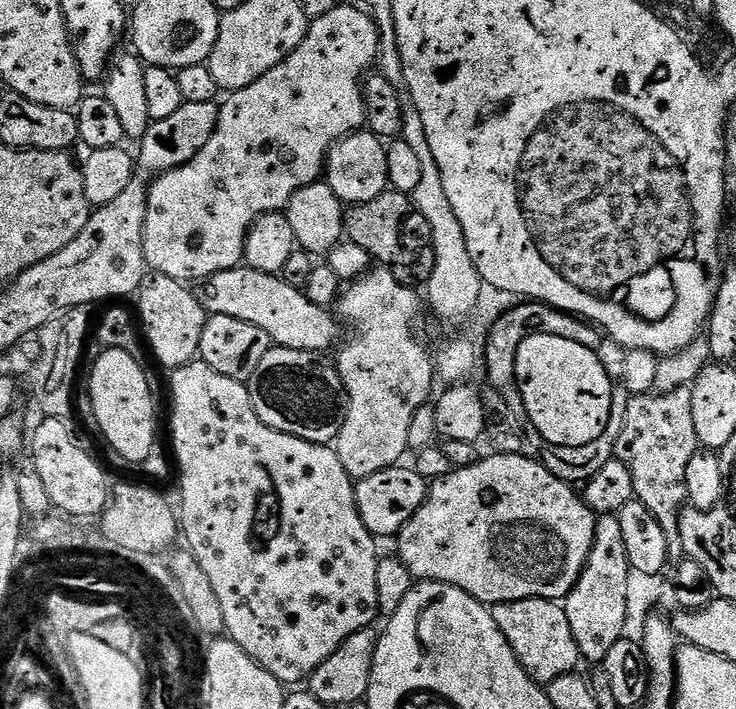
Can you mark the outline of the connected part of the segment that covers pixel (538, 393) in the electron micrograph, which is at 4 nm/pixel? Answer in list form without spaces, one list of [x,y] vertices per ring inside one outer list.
[[[534,334],[518,346],[515,361],[515,391],[522,398],[528,420],[546,442],[554,446],[584,446],[606,430],[614,405],[614,380],[607,376],[594,352],[570,342],[570,338]]]

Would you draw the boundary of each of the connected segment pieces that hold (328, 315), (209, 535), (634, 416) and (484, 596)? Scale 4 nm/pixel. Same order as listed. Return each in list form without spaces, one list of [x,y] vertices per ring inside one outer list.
[[[247,266],[231,268],[222,270],[222,274],[214,274],[209,280],[199,281],[195,293],[198,302],[208,311],[209,316],[226,314],[226,318],[242,318],[242,322],[250,322],[252,325],[266,330],[266,334],[270,334],[273,345],[278,348],[324,354],[327,353],[326,350],[332,343],[335,345],[341,339],[341,325],[338,323],[337,317],[329,309],[310,302],[310,298],[305,296],[301,289],[286,286],[286,282],[280,279],[279,275],[262,274]]]
[[[197,358],[197,359],[195,359],[195,360],[193,360],[193,361],[192,361],[192,363],[190,363],[190,364],[187,364],[187,365],[186,365],[186,366],[182,366],[182,367],[181,367],[181,368],[178,368],[178,369],[175,369],[175,371],[173,371],[173,372],[172,372],[172,373],[171,373],[171,376],[172,376],[172,448],[173,448],[173,449],[172,449],[172,448],[171,448],[171,451],[172,451],[172,452],[173,452],[173,453],[174,453],[174,464],[175,464],[175,467],[176,467],[176,468],[177,468],[177,469],[178,469],[178,476],[179,476],[179,472],[180,472],[180,504],[179,504],[179,503],[178,503],[178,528],[179,528],[179,531],[180,531],[180,532],[181,532],[181,533],[182,533],[182,540],[185,540],[185,542],[186,542],[186,543],[188,543],[188,544],[185,544],[185,545],[186,545],[186,548],[187,548],[187,551],[190,551],[190,552],[192,552],[192,553],[193,553],[193,554],[194,554],[194,558],[198,558],[198,566],[202,566],[202,570],[203,570],[203,572],[205,572],[205,574],[207,574],[207,576],[208,576],[208,577],[209,577],[209,578],[210,578],[210,582],[211,582],[211,583],[212,583],[212,585],[214,585],[214,594],[215,594],[215,595],[216,595],[216,596],[217,596],[217,598],[218,598],[218,603],[220,603],[220,605],[221,605],[221,606],[222,606],[222,618],[223,618],[223,619],[224,619],[224,632],[225,632],[225,633],[226,633],[226,636],[227,636],[227,639],[230,639],[230,640],[232,640],[232,641],[233,641],[233,642],[234,642],[234,643],[236,643],[236,644],[237,644],[237,645],[238,645],[238,646],[242,646],[242,650],[243,650],[243,651],[244,651],[244,652],[245,652],[245,653],[246,653],[246,654],[247,654],[247,655],[248,655],[248,656],[249,656],[249,657],[250,657],[250,658],[254,658],[254,662],[258,662],[258,666],[262,666],[262,670],[266,670],[266,671],[267,671],[267,672],[269,672],[269,673],[270,673],[270,674],[274,674],[274,678],[278,678],[278,682],[279,682],[279,683],[280,683],[280,684],[282,684],[282,685],[285,685],[285,686],[296,686],[296,685],[299,685],[299,684],[296,684],[296,683],[298,683],[298,682],[299,682],[299,680],[300,680],[300,683],[301,683],[301,682],[304,682],[304,681],[307,681],[307,679],[308,679],[308,677],[310,677],[310,676],[312,676],[312,675],[313,675],[313,674],[314,674],[314,670],[315,670],[315,669],[316,669],[316,668],[317,668],[317,667],[318,667],[318,666],[322,666],[322,662],[326,662],[326,658],[330,658],[330,654],[334,654],[334,650],[338,650],[338,646],[342,646],[342,642],[346,642],[346,638],[350,638],[350,634],[358,634],[358,630],[362,630],[362,629],[363,629],[363,628],[370,628],[370,627],[373,627],[373,625],[375,625],[375,624],[376,624],[376,623],[377,623],[377,622],[376,622],[376,621],[375,621],[375,620],[378,620],[378,617],[379,617],[379,616],[380,616],[380,607],[379,607],[379,606],[378,606],[378,553],[376,553],[376,544],[378,544],[378,540],[377,540],[377,537],[375,537],[375,536],[373,536],[373,535],[372,535],[372,532],[371,532],[371,531],[370,531],[370,530],[366,530],[366,526],[365,526],[365,525],[364,525],[364,523],[363,523],[363,522],[362,522],[362,518],[361,518],[361,517],[360,517],[360,515],[359,515],[359,514],[358,514],[358,506],[357,506],[357,505],[356,505],[356,486],[355,486],[355,483],[354,483],[354,481],[353,481],[353,479],[352,479],[352,475],[350,475],[350,474],[349,474],[349,472],[348,472],[348,471],[347,471],[347,470],[346,470],[346,466],[342,466],[342,462],[341,462],[341,461],[340,461],[340,459],[339,459],[339,458],[338,458],[338,454],[337,454],[337,453],[336,453],[336,450],[335,450],[335,447],[332,447],[332,446],[329,446],[329,445],[326,445],[326,444],[315,444],[315,443],[314,443],[314,442],[306,442],[306,441],[305,441],[305,440],[303,440],[303,439],[302,439],[302,438],[294,438],[294,437],[293,437],[293,436],[291,436],[291,435],[290,435],[290,434],[282,434],[282,433],[281,433],[281,432],[279,432],[279,431],[278,431],[278,430],[274,430],[274,429],[273,429],[273,428],[271,428],[271,427],[270,427],[270,426],[266,426],[266,422],[262,422],[262,418],[258,418],[258,414],[257,414],[257,413],[256,413],[256,411],[255,411],[255,410],[254,410],[254,402],[250,402],[250,394],[249,394],[249,393],[248,393],[248,386],[247,386],[247,383],[245,383],[245,381],[242,381],[242,380],[235,380],[235,379],[234,379],[234,378],[226,378],[226,374],[218,374],[218,370],[210,370],[210,366],[206,366],[206,365],[205,365],[205,364],[204,364],[204,362],[203,362],[203,360],[201,360],[201,359],[199,359],[199,358]]]
[[[691,391],[658,392],[632,396],[624,408],[625,426],[622,428],[615,450],[615,459],[630,470],[634,478],[634,497],[658,518],[664,531],[668,559],[679,562],[685,559],[682,534],[678,530],[678,517],[688,504],[686,469],[690,458],[701,447],[698,430],[694,430],[694,402]]]
[[[514,453],[491,455],[485,460],[484,457],[477,459],[475,464],[465,468],[455,469],[440,480],[431,481],[428,496],[424,499],[424,504],[418,510],[418,514],[414,514],[414,518],[410,518],[410,522],[406,522],[406,526],[398,534],[398,541],[400,540],[398,559],[408,567],[410,574],[417,581],[433,580],[450,586],[458,586],[458,590],[466,590],[466,594],[470,594],[478,603],[485,606],[505,604],[515,600],[563,601],[564,597],[570,594],[570,590],[574,590],[574,586],[588,561],[588,555],[594,542],[594,526],[597,515],[584,505],[581,493],[571,483],[559,480],[549,470],[546,470],[546,466],[540,464],[538,460]]]

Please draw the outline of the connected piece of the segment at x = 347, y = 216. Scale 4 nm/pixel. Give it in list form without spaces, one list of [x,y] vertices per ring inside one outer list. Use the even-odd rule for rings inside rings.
[[[386,191],[374,202],[353,204],[344,214],[344,235],[347,243],[362,246],[377,265],[390,268],[409,286],[427,285],[434,270],[434,250],[430,225],[418,214],[412,197],[406,192]]]

